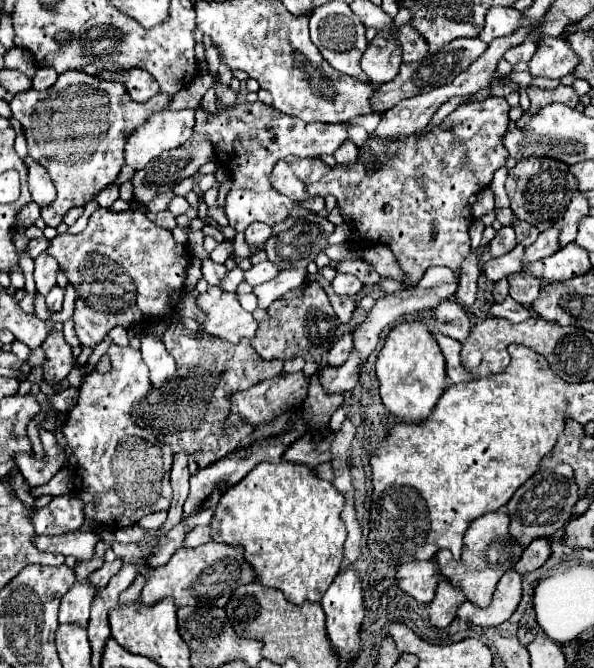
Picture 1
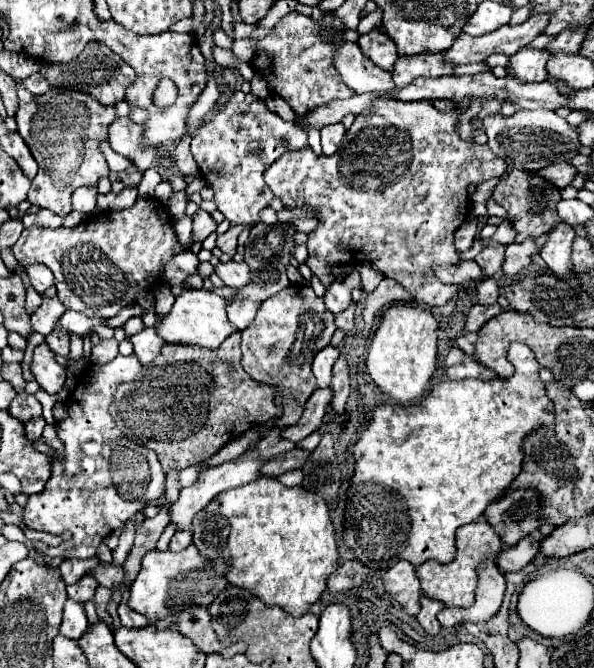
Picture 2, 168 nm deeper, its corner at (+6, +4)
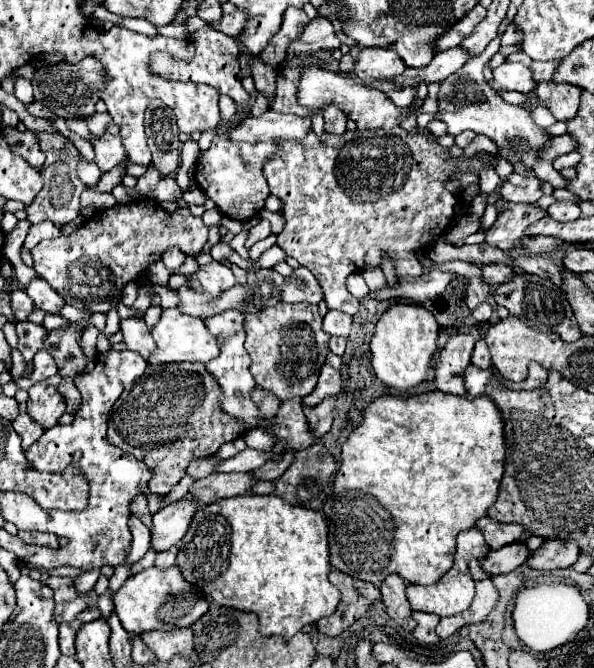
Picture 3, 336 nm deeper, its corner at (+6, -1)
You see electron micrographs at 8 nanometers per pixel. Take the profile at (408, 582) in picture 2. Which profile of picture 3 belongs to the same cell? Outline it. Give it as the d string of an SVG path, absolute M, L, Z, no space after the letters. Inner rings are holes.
M391 573L381 583L381 595L383 595L383 603L385 603L387 615L397 625L401 625L403 629L413 631L415 629L415 621L411 617L411 607L409 607L409 601L405 597L405 587L407 587L405 581L401 577L397 577L397 573Z

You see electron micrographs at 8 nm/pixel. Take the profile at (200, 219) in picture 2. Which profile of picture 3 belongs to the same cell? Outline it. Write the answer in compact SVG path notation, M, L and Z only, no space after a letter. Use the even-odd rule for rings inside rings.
M143 197L135 199L135 203L117 203L111 209L99 209L89 219L83 221L83 225L71 233L61 235L55 239L45 239L37 247L31 249L35 269L37 273L73 307L87 309L91 313L107 313L113 305L121 303L121 289L129 281L137 281L141 273L149 267L151 261L169 247L179 247L187 255L197 255L203 245L207 243L207 225L201 221L201 217L193 217L189 209L177 209L173 213L167 213L161 205L153 203L153 199Z

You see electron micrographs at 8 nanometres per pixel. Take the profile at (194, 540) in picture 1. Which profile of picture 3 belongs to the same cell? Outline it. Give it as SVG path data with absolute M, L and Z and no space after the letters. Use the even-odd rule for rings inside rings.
M171 547L169 551L161 551L161 553L157 553L155 567L157 567L157 569L173 567L173 565L175 565L175 557L177 557L177 547Z

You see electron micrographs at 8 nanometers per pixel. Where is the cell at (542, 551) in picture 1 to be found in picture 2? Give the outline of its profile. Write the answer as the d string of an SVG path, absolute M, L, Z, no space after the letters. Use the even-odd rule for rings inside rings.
M525 536L517 546L507 548L497 556L497 568L501 572L521 570L535 558L537 552L539 552L539 540L533 536Z

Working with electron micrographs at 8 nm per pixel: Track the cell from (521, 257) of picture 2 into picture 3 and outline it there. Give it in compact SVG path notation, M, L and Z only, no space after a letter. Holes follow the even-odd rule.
M497 263L497 265L483 265L481 267L481 277L489 285L501 285L505 279L513 279L513 269L509 265Z

